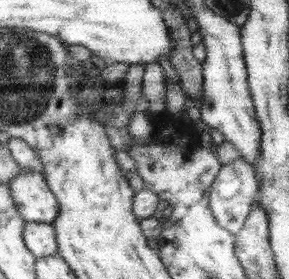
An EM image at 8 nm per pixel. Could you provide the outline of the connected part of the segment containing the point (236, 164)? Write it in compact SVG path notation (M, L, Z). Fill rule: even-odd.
M239 158L232 163L228 163L228 165L224 165L212 182L208 195L209 208L216 218L217 224L232 236L238 236L246 217L250 213L252 203L255 201L256 191L258 191L257 174L250 163Z

